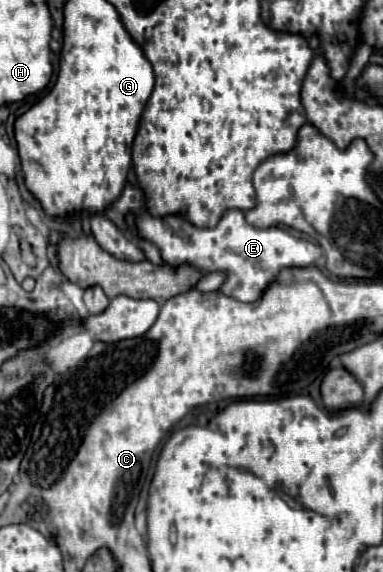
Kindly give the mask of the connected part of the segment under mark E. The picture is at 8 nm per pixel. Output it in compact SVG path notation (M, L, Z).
M125 186L119 200L105 212L105 216L115 222L121 230L127 230L125 226L125 214L135 212L137 214L137 228L139 236L151 240L159 250L161 258L173 266L177 264L193 264L201 272L215 272L223 270L227 272L227 280L221 286L221 292L227 296L233 296L241 302L255 302L263 290L275 280L281 268L287 266L313 266L315 260L323 254L319 244L313 244L303 238L295 238L283 228L255 228L245 220L245 214L241 210L227 210L215 228L197 228L183 220L181 216L163 216L155 218L145 210L145 196L139 188Z

